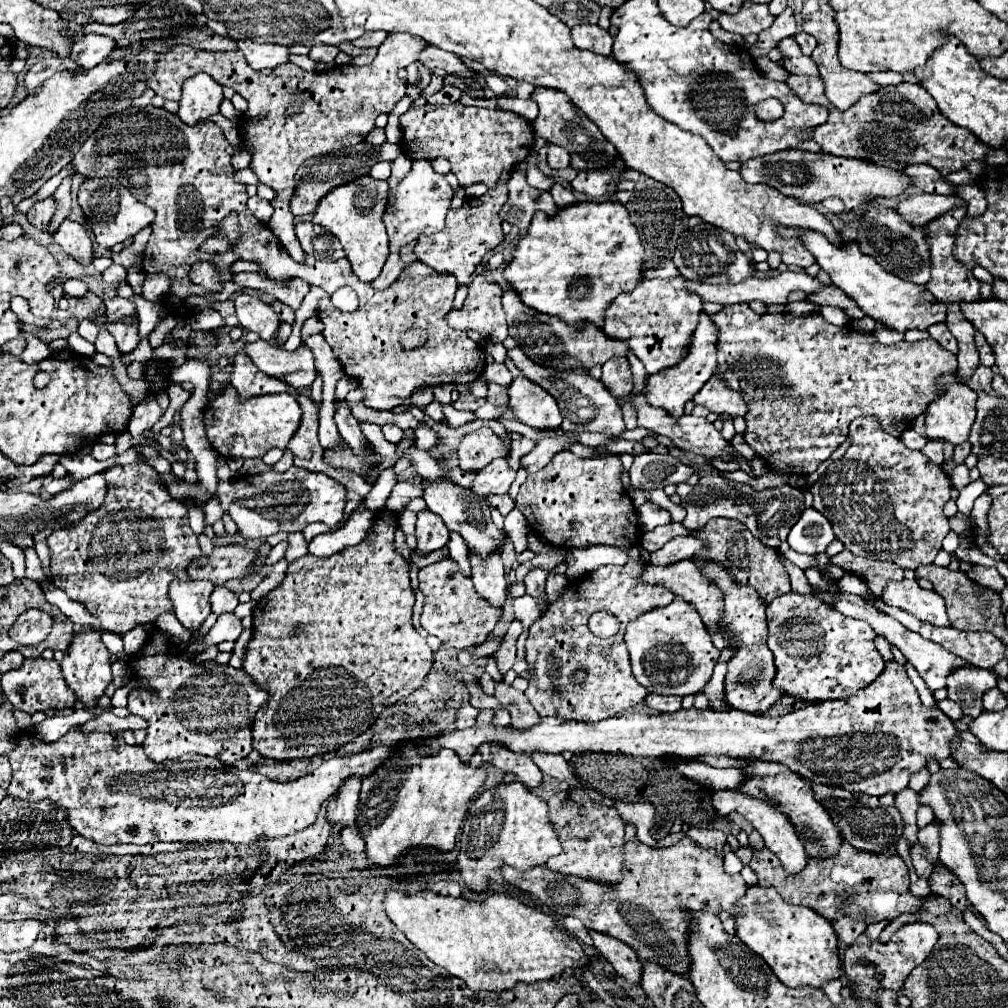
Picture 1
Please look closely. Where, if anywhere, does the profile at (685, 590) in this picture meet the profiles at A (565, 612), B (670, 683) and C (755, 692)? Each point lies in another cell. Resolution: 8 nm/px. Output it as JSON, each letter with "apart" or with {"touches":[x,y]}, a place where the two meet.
{"A":{"touches":[655,583]},"B":{"touches":[695,612]},"C":{"touches":[722,593]}}

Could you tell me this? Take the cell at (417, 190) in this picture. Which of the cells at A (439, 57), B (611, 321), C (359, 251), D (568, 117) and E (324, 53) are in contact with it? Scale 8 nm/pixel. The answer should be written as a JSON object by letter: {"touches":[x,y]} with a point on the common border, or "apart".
{"A":"apart","B":"apart","C":{"touches":[387,236]},"D":"apart","E":"apart"}

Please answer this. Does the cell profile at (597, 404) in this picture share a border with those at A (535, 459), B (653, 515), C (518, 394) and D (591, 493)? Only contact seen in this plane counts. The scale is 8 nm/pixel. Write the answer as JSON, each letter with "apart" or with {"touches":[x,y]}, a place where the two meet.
{"A":{"touches":[568,432]},"B":"apart","C":{"touches":[548,393]},"D":"apart"}

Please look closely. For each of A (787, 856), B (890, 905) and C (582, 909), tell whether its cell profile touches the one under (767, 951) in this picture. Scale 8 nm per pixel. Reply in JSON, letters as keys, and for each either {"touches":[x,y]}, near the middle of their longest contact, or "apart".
{"A":"apart","B":{"touches":[806,907]},"C":{"touches":[737,902]}}

